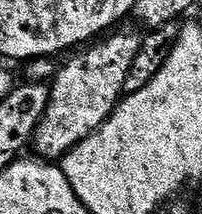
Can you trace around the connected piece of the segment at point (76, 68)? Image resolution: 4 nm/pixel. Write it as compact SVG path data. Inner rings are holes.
M114 34L107 36L112 38L104 37L100 46L92 45L87 48L92 50L79 52L84 54L77 55L64 70L62 67L50 83L51 102L35 129L33 139L34 153L40 159L59 160L70 154L80 142L90 138L120 105L125 94L125 76L129 76L129 68L133 68L140 39L131 34Z

